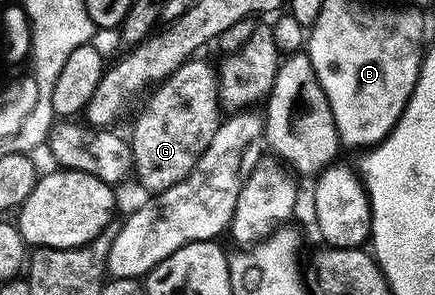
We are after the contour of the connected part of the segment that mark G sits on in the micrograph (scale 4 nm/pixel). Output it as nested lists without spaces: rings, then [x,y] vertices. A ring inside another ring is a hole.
[[[193,59],[178,67],[151,90],[130,132],[134,177],[140,180],[142,188],[149,189],[149,194],[161,193],[174,187],[174,183],[184,181],[202,151],[210,147],[210,139],[214,139],[214,131],[220,126],[222,102],[218,73],[210,62],[199,60]]]

